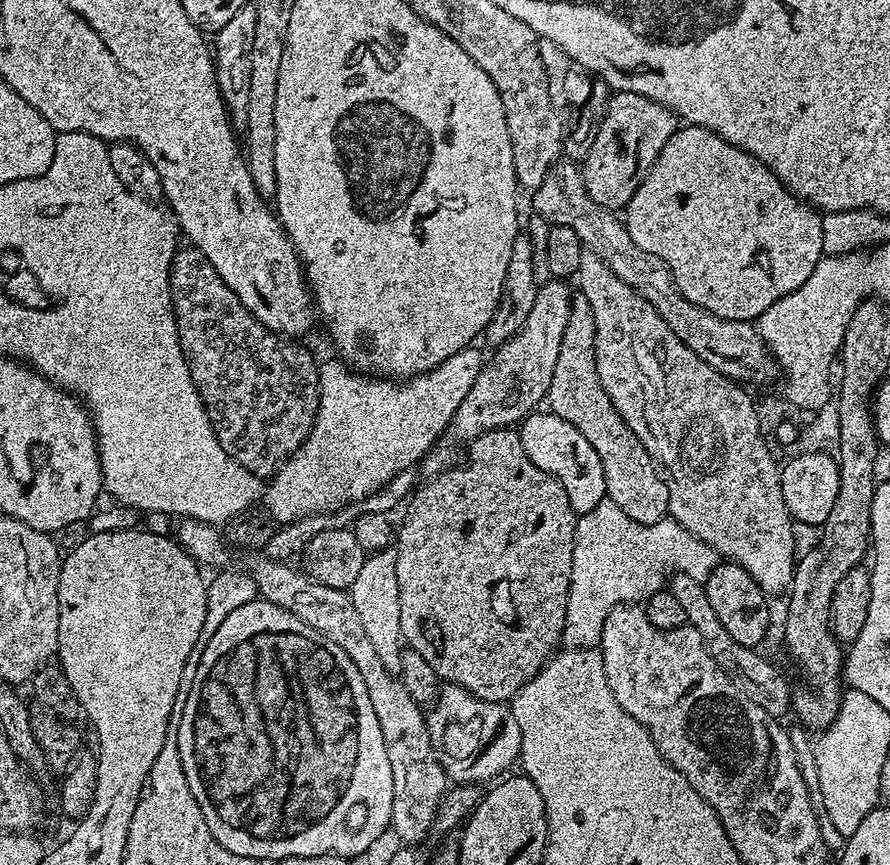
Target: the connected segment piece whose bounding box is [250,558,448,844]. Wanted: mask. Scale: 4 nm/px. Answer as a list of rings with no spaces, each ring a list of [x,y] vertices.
[[[261,558],[250,568],[256,591],[274,606],[282,606],[282,610],[294,614],[294,618],[306,622],[306,626],[314,626],[314,630],[318,630],[322,638],[330,638],[334,646],[342,646],[342,650],[346,650],[346,658],[350,658],[358,674],[362,674],[366,694],[370,694],[370,706],[373,706],[382,726],[383,745],[390,761],[394,785],[390,826],[403,843],[420,844],[428,832],[431,833],[441,798],[448,788],[444,768],[438,762],[433,743],[430,742],[427,717],[421,705],[408,696],[399,679],[386,670],[386,666],[382,666],[382,658],[378,658],[378,650],[374,650],[366,635],[351,595],[343,588],[322,586],[322,582],[314,582],[299,567],[292,566],[283,560]]]

